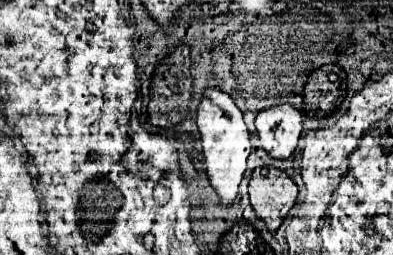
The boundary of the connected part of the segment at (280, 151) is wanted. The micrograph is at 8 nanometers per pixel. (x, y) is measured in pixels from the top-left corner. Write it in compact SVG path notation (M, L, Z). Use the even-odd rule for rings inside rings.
M280 104L260 110L256 116L256 132L260 146L272 158L288 158L300 140L306 114L292 104Z

